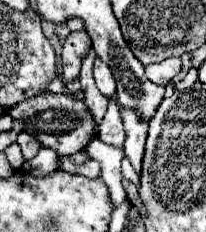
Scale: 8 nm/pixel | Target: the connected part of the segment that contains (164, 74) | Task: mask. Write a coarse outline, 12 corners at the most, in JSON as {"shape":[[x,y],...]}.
{"shape":[[179,57],[145,67],[145,77],[167,85],[181,69]]}

